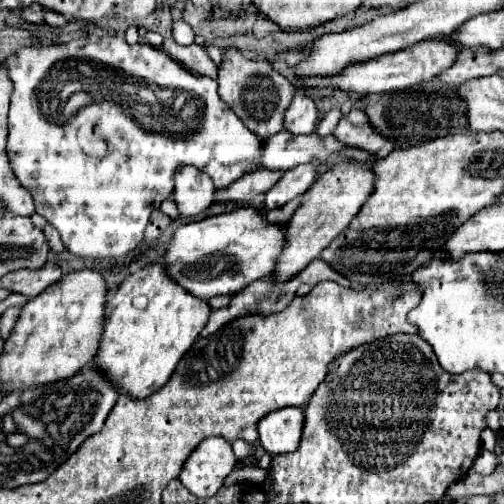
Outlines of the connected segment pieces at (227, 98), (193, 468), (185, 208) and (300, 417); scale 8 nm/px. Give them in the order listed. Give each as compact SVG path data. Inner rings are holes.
M228 47L222 53L222 65L218 67L218 93L224 103L236 111L250 131L256 131L262 139L268 139L276 131L284 129L284 113L292 103L296 85L280 75L268 61L246 59L236 47Z
M208 437L186 459L178 479L196 497L212 497L232 473L236 461L234 451L224 437Z
M182 165L174 173L174 191L172 199L178 205L178 211L182 217L194 217L202 213L206 207L212 205L212 193L214 193L214 183L198 171L196 167Z
M284 407L264 415L258 423L260 443L272 453L292 453L298 449L304 429L304 411L300 407Z

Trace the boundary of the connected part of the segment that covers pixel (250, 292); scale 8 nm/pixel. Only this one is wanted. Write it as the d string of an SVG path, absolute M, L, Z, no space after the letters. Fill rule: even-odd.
M314 259L308 267L304 267L300 273L296 273L292 279L288 279L288 281L284 281L284 283L278 283L274 277L272 277L272 279L260 279L260 283L252 283L252 287L244 287L244 291L238 291L228 307L212 311L212 315L210 315L210 319L208 319L208 325L204 327L204 331L202 331L200 335L202 335L202 337L204 337L204 335L210 335L210 333L218 331L224 323L236 319L236 317L240 317L240 315L246 315L248 311L256 311L256 313L260 313L260 315L268 315L268 313L282 311L282 309L288 307L288 303L294 299L296 289L298 289L302 283L316 285L318 281L326 281L326 279L350 287L350 281L348 281L344 275L340 275L338 271L332 271L332 267L330 267L328 263L324 263L322 259ZM318 271L320 271L320 277L318 277Z

